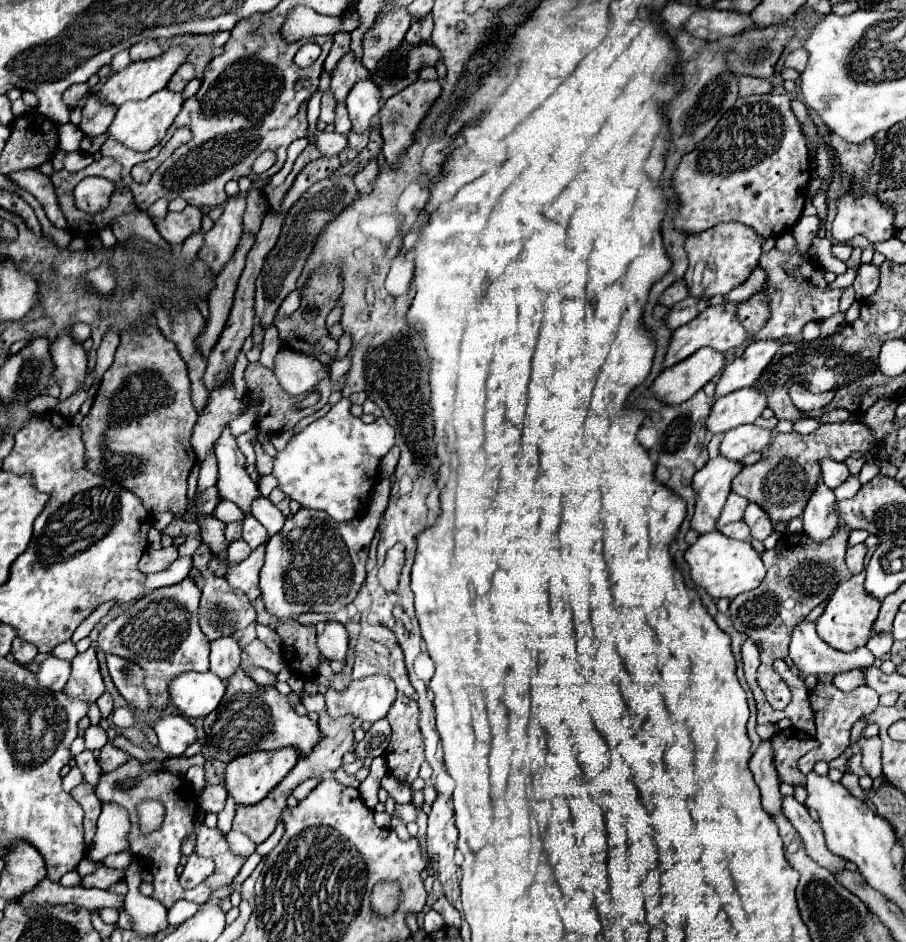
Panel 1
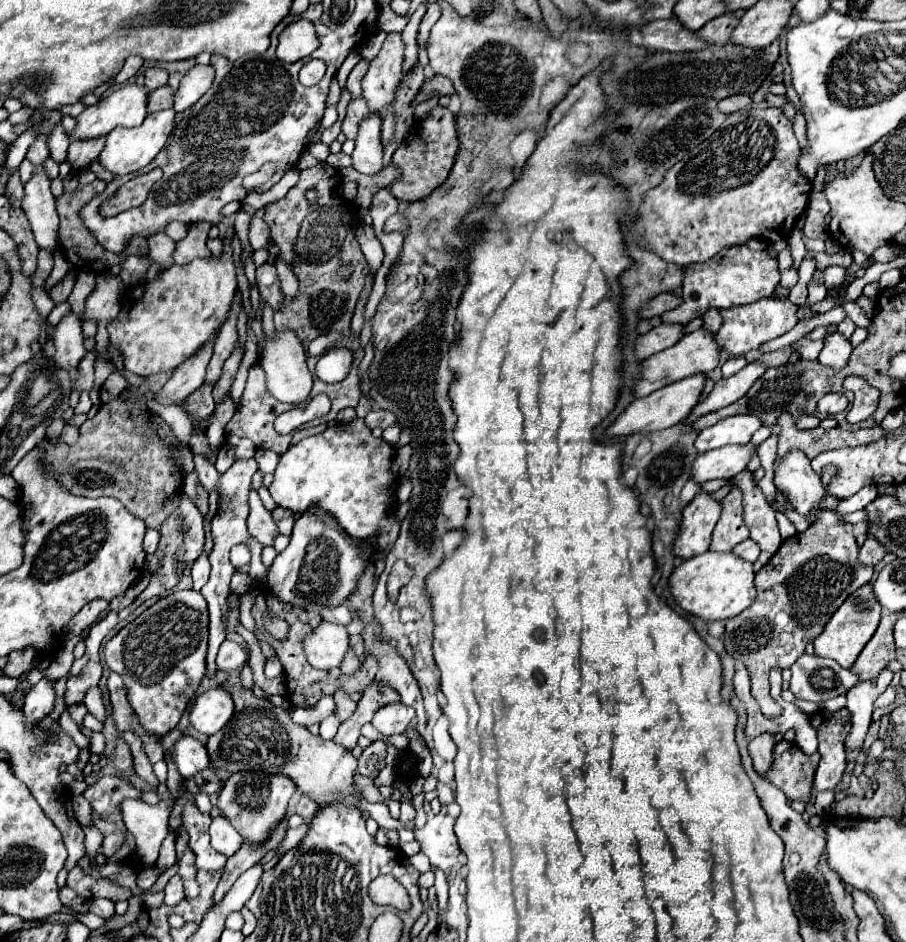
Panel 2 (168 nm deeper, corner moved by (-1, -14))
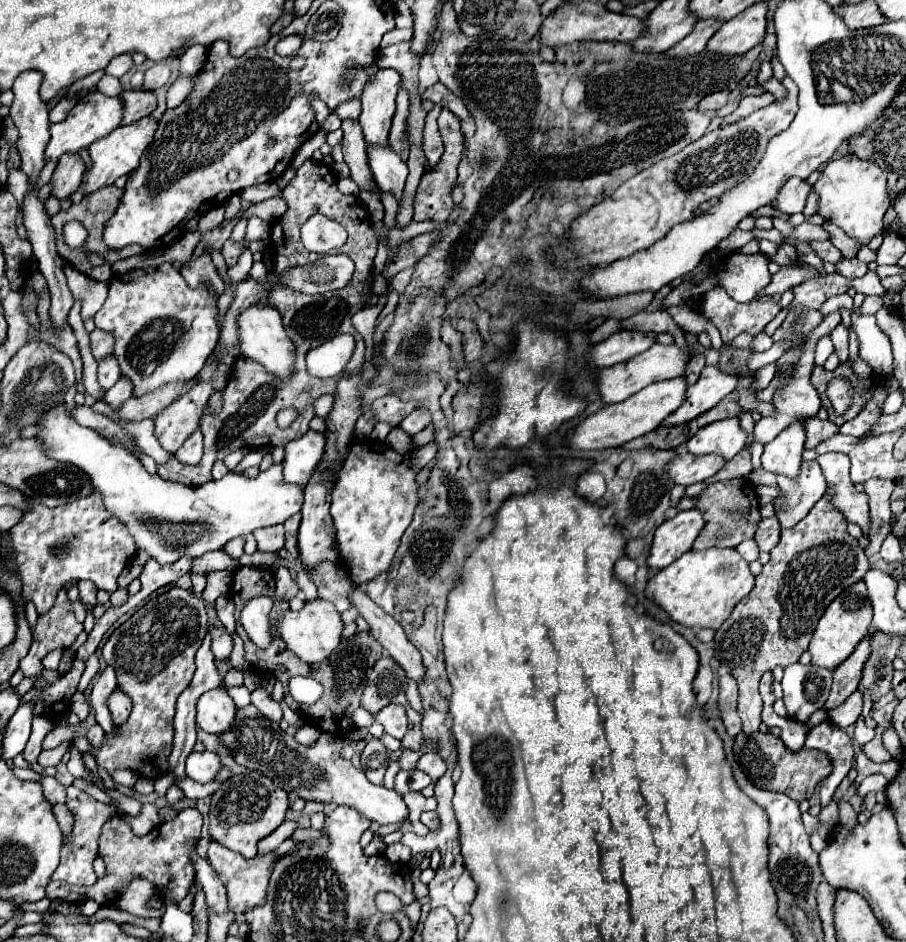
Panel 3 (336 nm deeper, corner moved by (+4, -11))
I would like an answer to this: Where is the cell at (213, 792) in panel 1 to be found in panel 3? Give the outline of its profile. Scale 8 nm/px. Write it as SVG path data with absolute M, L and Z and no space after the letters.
M212 839L210 845L208 845L208 861L216 869L216 873L220 875L222 883L226 885L228 907L234 913L244 913L246 909L252 909L252 907L258 907L258 905L264 903L266 885L268 885L268 879L270 879L270 871L272 871L272 865L276 863L274 853L268 853L262 859L260 857L256 857L256 859L244 859L242 855L230 851L228 847L222 847L218 841Z

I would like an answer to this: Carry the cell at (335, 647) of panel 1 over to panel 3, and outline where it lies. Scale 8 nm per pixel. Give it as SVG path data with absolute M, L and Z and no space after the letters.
M318 599L318 601L308 601L300 611L284 613L284 617L276 623L276 629L284 639L286 647L294 651L304 663L320 663L328 659L332 651L338 647L342 633L342 619L330 601Z

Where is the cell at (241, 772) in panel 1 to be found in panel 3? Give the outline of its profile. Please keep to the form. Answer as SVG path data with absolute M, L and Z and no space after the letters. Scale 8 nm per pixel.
M258 771L232 775L222 787L212 795L210 803L210 837L218 839L228 849L240 853L246 859L256 855L256 845L260 839L276 831L288 809L288 793L272 783Z

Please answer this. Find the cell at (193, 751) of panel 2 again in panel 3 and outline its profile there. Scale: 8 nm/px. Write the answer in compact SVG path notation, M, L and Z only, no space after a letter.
M192 751L186 759L186 775L198 783L208 783L220 771L220 759L212 751Z

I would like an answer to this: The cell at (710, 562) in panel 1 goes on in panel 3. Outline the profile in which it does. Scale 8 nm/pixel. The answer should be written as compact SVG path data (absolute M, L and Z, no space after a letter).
M692 549L672 565L652 575L646 587L646 595L658 603L676 623L718 629L720 623L724 623L724 619L734 611L736 603L744 599L752 587L754 575L736 549Z

